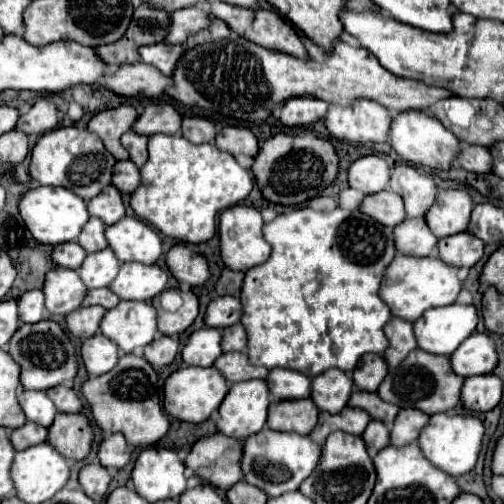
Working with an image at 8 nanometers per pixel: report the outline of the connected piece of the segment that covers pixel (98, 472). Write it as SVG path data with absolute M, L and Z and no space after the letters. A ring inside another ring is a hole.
M87 464L81 468L79 472L79 482L83 486L83 492L95 500L95 502L101 502L101 498L107 494L109 490L109 482L111 482L111 476L107 472L107 468L103 468L101 464Z

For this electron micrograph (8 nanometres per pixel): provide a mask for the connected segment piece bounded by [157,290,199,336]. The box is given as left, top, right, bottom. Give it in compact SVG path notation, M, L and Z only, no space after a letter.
M191 290L181 292L183 296L183 306L177 312L167 312L163 308L159 310L159 332L167 336L175 336L185 332L197 318L199 314L199 300Z

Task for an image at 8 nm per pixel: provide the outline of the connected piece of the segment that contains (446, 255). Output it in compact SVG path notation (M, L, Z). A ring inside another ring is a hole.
M469 232L453 234L437 242L437 252L443 262L453 266L467 266L467 268L471 268L483 258L483 248L485 242L479 240L477 236L471 236Z

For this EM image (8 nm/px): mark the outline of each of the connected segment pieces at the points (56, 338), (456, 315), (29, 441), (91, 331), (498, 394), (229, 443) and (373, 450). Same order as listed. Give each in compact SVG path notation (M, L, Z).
M53 320L21 324L11 338L9 354L21 366L21 382L27 390L49 390L63 382L71 382L79 372L79 356L67 332Z
M449 304L427 310L413 326L419 348L431 354L453 354L459 344L475 332L479 322L475 306Z
M27 422L25 426L11 432L11 444L13 444L15 450L25 450L29 446L45 442L47 434L49 434L47 428L35 424L35 422Z
M89 306L89 308L79 308L67 316L67 326L75 338L87 340L99 332L99 324L105 316L105 308L99 306Z
M495 374L471 376L463 384L461 402L475 412L493 410L501 402L501 398L503 398L503 382Z
M215 432L213 436L205 436L193 444L189 456L185 458L185 466L189 466L197 476L205 478L211 486L219 490L229 490L233 484L243 480L243 470L239 468L241 458L243 458L243 442L231 440L229 436Z
M371 420L369 426L363 432L363 440L367 444L367 450L371 456L375 456L381 448L385 448L389 444L389 428L383 422Z

